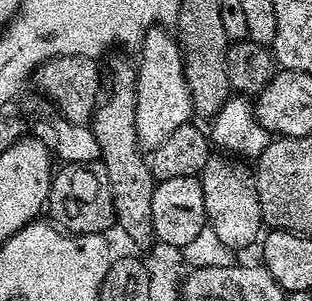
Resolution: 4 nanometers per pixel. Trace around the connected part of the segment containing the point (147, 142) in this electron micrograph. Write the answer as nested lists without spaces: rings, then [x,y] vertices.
[[[154,28],[145,33],[139,44],[141,62],[137,66],[137,95],[135,96],[135,132],[143,148],[163,144],[175,128],[194,117],[191,92],[184,76],[184,56],[178,39],[165,28]]]

